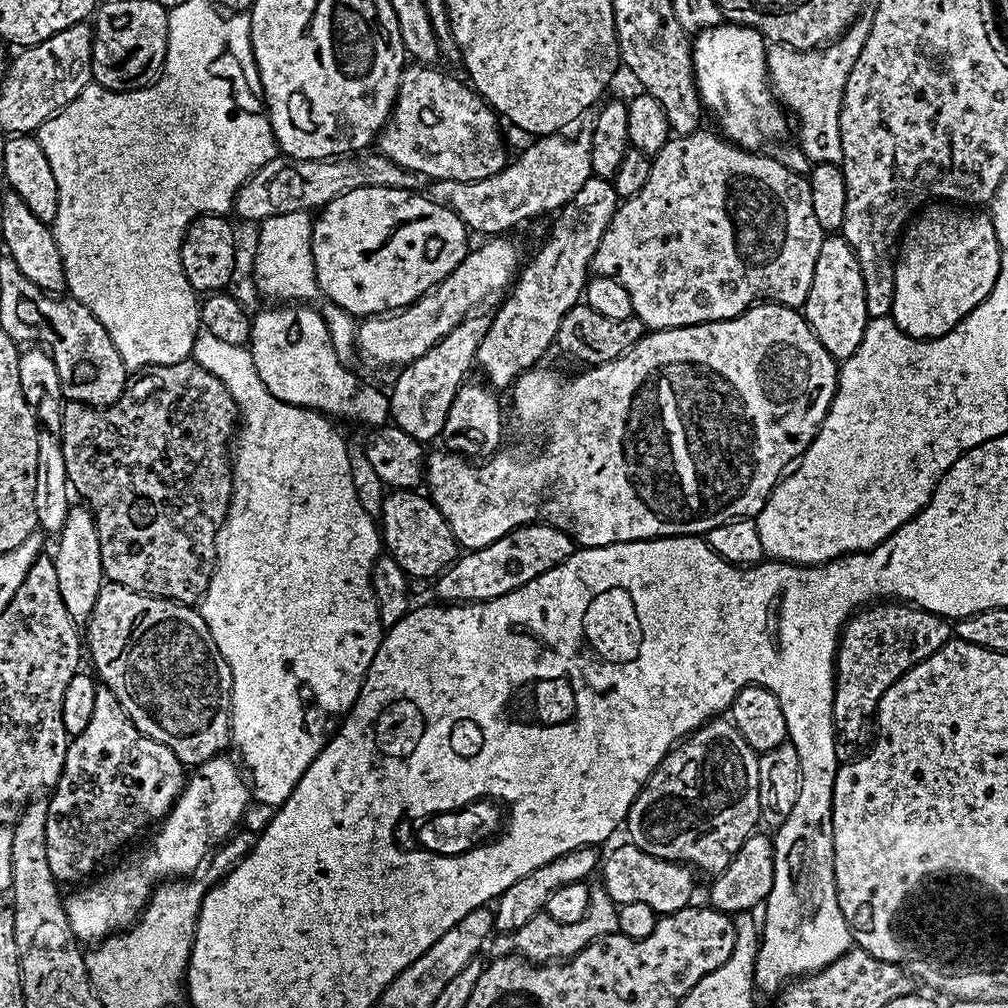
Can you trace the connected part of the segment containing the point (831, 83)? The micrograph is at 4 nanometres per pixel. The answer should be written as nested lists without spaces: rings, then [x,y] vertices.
[[[861,14],[848,25],[843,36],[818,48],[797,50],[784,44],[772,44],[768,49],[768,79],[781,105],[789,113],[796,112],[800,119],[800,148],[777,145],[774,155],[780,164],[792,173],[807,177],[814,165],[840,164],[842,161],[842,138],[840,137],[840,111],[846,90],[846,78],[866,46],[872,17]]]

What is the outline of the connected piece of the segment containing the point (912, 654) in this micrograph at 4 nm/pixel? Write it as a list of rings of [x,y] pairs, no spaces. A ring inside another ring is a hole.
[[[877,602],[853,615],[844,625],[840,646],[836,650],[836,689],[832,721],[836,727],[836,750],[841,757],[859,757],[873,743],[874,733],[878,728],[876,712],[880,708],[882,694],[886,694],[886,690],[890,690],[890,686],[894,686],[894,682],[898,682],[902,674],[943,648],[953,636],[953,625],[944,617],[935,616],[921,608],[913,608],[907,602]]]

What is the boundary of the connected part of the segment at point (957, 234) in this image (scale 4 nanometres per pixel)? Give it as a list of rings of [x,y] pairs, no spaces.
[[[928,206],[905,227],[895,257],[891,318],[915,340],[944,336],[990,294],[1000,273],[1000,243],[991,215],[964,206]]]

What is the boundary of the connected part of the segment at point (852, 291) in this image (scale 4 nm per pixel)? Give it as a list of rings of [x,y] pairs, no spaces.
[[[825,235],[822,250],[818,250],[818,262],[814,262],[814,282],[810,282],[810,294],[802,315],[814,330],[818,342],[826,346],[837,362],[850,358],[850,354],[858,350],[858,342],[862,342],[870,317],[866,310],[866,290],[860,263],[843,235]]]

